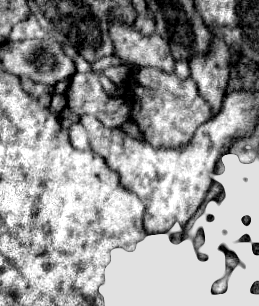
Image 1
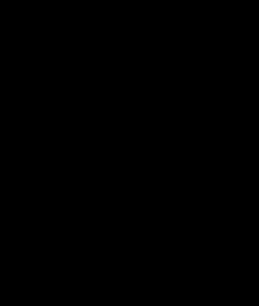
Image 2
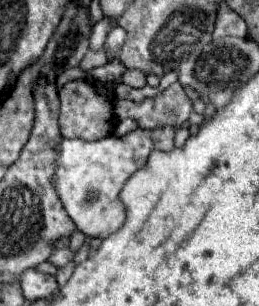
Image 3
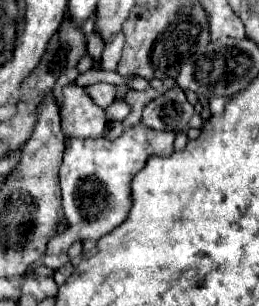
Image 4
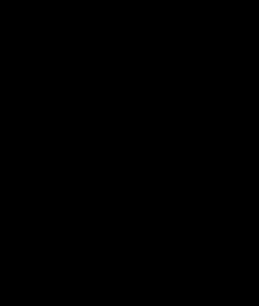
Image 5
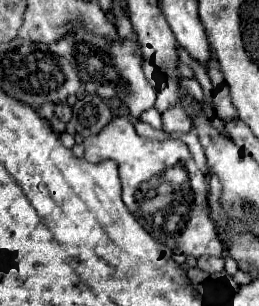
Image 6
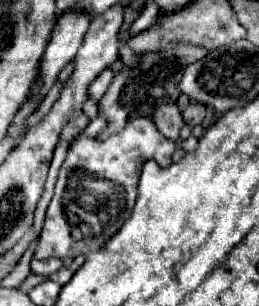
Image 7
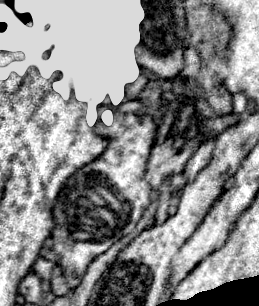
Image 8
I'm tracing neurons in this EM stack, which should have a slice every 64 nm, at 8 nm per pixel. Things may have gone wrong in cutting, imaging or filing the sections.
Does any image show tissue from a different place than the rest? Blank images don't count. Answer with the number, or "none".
none

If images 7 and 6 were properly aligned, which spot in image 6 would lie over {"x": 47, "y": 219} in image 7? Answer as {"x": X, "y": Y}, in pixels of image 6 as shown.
{"x": 211, "y": 219}

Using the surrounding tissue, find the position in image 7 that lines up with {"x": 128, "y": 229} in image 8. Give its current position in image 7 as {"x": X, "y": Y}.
{"x": 60, "y": 184}

